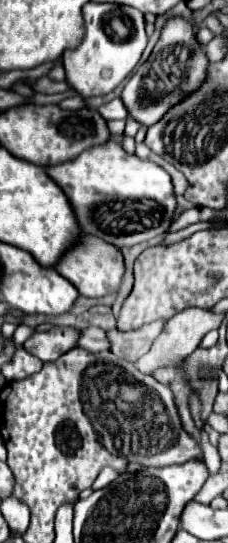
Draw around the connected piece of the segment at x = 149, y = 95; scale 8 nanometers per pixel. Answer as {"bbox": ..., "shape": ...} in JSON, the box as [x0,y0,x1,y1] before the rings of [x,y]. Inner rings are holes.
{"bbox":[121,16,209,126],"shape":[[[169,16],[151,56],[135,70],[135,74],[125,84],[121,100],[133,120],[143,126],[151,126],[167,114],[167,108],[179,104],[181,96],[187,96],[187,92],[199,88],[203,78],[207,78],[207,68],[209,60],[195,36],[195,26],[183,16]]]}

